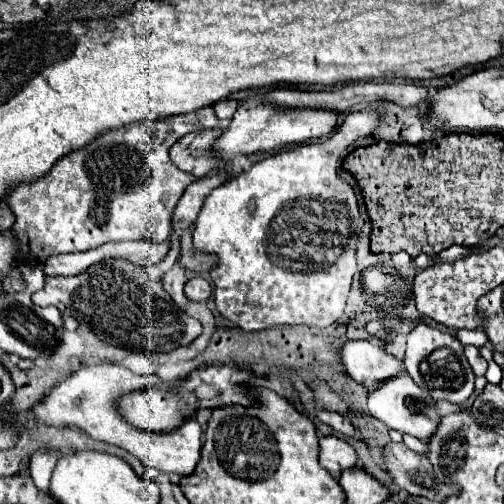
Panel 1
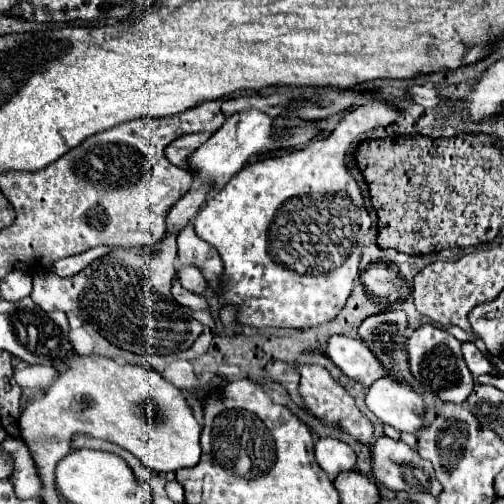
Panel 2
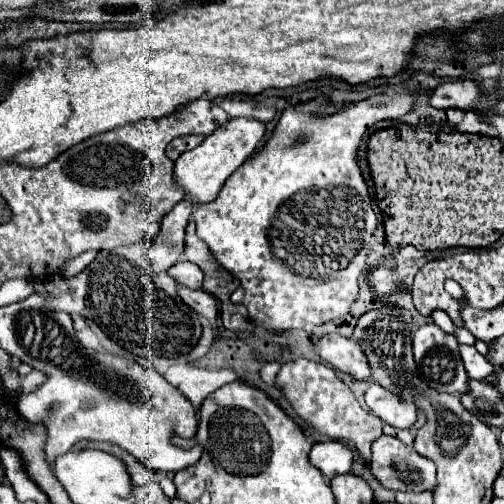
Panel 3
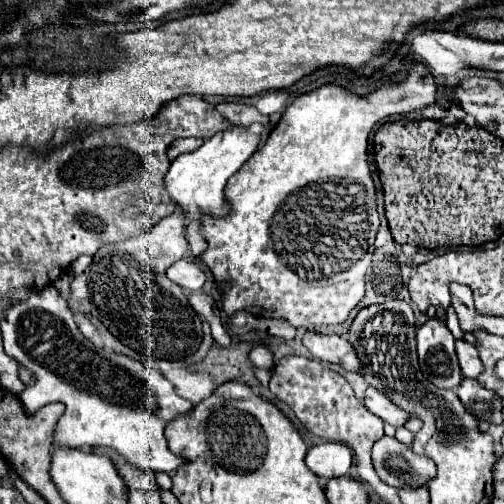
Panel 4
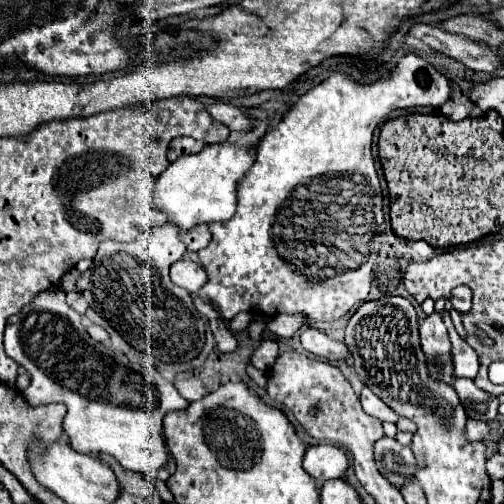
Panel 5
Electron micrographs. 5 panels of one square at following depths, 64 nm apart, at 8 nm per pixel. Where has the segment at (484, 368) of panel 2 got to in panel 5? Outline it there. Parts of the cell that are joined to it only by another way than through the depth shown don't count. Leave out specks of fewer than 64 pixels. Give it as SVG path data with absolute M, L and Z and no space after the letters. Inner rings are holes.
M443 298L435 301L435 311L443 314L444 323L448 329L448 336L452 342L452 364L454 364L454 376L474 378L478 374L478 356L476 352L462 340L452 324L449 312L445 309L446 300Z

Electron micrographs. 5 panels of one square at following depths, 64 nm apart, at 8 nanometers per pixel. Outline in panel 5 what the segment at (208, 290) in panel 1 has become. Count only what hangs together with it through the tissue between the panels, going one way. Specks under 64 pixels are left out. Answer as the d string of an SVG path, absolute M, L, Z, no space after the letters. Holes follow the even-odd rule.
M192 260L174 262L170 268L170 278L174 284L178 284L180 288L186 288L190 294L198 292L208 280L204 268Z

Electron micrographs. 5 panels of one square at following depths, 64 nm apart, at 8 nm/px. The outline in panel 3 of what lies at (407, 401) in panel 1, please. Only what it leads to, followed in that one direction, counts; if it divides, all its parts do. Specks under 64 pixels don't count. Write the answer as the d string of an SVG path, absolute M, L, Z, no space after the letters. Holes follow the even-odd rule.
M370 382L366 390L366 406L386 424L394 428L412 428L416 420L416 406L402 402L392 392Z

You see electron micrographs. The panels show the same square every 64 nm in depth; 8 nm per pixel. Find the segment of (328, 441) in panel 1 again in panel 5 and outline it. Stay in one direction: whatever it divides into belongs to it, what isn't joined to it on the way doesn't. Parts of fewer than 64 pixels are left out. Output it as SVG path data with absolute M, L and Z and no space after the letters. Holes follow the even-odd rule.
M320 444L320 446L310 446L304 456L304 470L318 482L326 480L336 480L342 478L348 468L348 456L344 450L330 446L330 444Z

